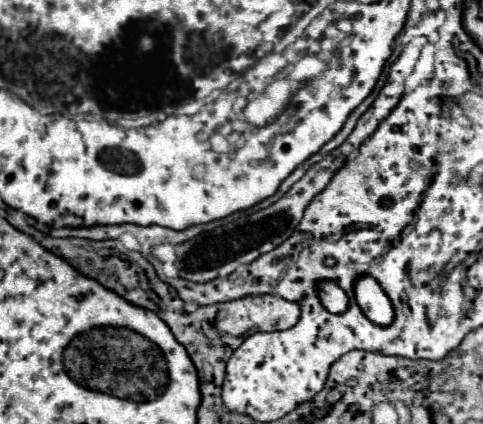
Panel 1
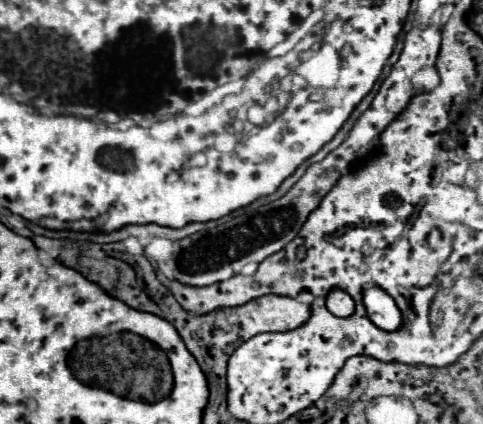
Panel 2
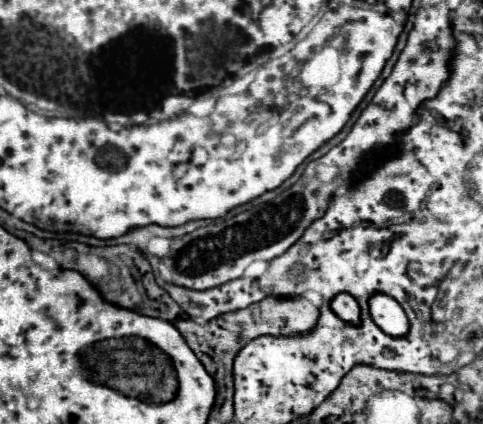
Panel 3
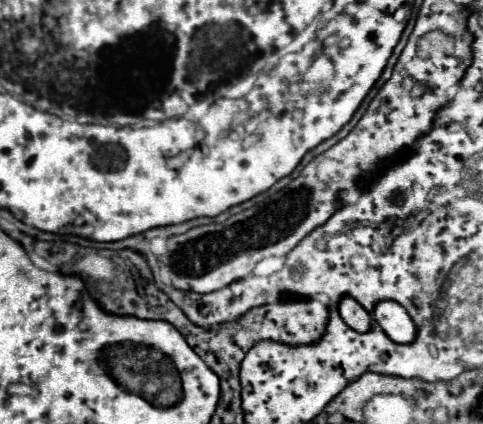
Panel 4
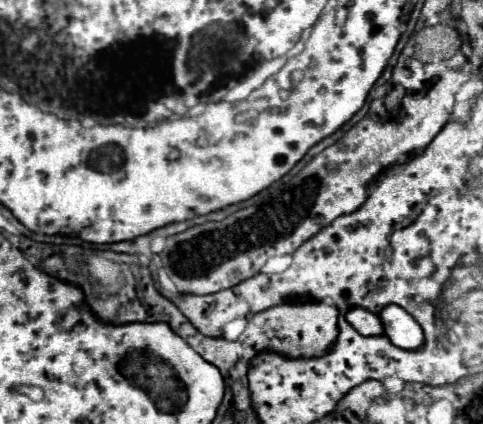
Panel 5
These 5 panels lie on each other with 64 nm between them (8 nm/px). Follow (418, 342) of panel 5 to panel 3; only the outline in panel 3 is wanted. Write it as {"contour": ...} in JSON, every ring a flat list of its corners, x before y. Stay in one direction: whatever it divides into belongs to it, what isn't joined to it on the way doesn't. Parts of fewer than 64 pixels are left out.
{"contour":[[376,294,370,298,370,316,388,336,404,338,410,332,406,312,394,298,386,294]]}

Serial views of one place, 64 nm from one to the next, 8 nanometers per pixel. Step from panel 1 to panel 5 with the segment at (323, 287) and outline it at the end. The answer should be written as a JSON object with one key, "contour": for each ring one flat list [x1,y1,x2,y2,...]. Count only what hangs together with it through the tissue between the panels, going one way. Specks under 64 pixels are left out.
{"contour":[[352,308,346,312,346,320,362,334,362,336,382,336,384,324,380,324,380,316,364,310,364,308]]}

